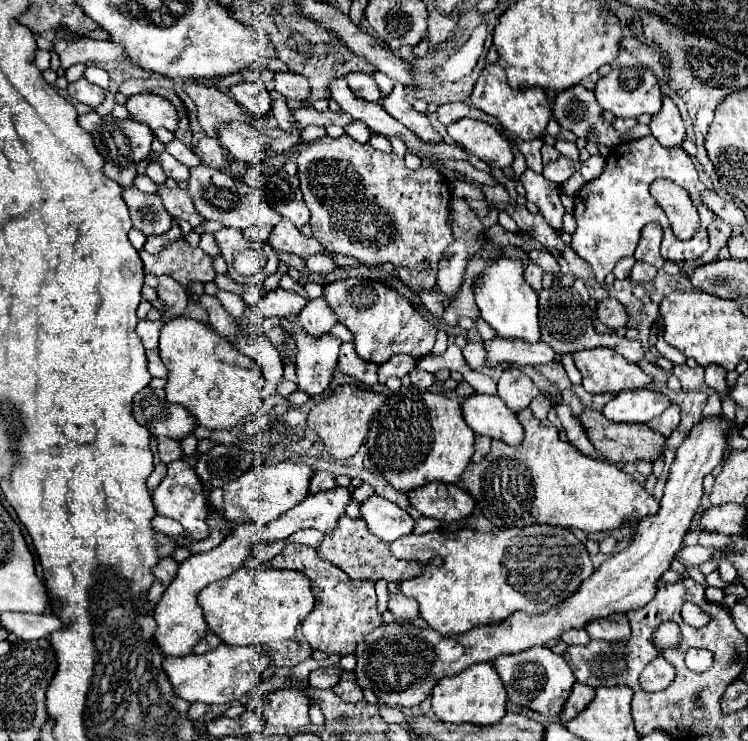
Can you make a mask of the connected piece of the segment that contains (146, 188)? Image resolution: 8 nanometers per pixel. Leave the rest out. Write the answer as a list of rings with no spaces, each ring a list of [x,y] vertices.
[[[144,173],[144,175],[138,175],[138,177],[136,177],[136,181],[134,181],[134,185],[144,193],[151,194],[156,191],[156,183],[154,183],[146,173]]]

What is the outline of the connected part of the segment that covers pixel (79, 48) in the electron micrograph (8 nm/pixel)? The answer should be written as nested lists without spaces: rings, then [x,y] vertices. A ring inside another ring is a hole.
[[[74,39],[54,41],[54,51],[60,55],[60,63],[64,69],[76,65],[76,63],[112,63],[112,61],[124,61],[126,53],[120,43],[114,41],[96,41],[96,39]]]

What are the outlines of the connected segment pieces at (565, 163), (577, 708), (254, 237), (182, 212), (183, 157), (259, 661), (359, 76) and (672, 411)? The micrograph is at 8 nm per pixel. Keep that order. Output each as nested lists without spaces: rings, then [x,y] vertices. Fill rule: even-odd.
[[[560,157],[560,159],[552,161],[550,165],[546,165],[542,175],[544,175],[546,179],[550,179],[550,181],[554,181],[554,183],[562,185],[566,179],[570,179],[570,177],[572,177],[572,173],[574,173],[574,171],[576,171],[576,169],[574,169],[572,161],[570,161],[570,159],[566,159],[566,157]]]
[[[574,683],[572,693],[570,693],[570,697],[568,697],[566,705],[564,705],[564,711],[560,713],[562,723],[572,721],[592,701],[592,697],[594,697],[594,689],[592,687],[582,685],[582,683]]]
[[[250,227],[250,229],[244,231],[244,237],[248,241],[260,241],[260,243],[264,243],[268,239],[270,231],[272,231],[272,227]]]
[[[160,183],[156,193],[160,193],[160,199],[162,199],[166,211],[174,219],[186,219],[192,227],[196,227],[196,225],[202,223],[202,217],[196,213],[196,209],[192,205],[192,199],[188,197],[188,191],[186,189],[180,189],[180,187],[170,189],[170,187],[164,187]]]
[[[178,139],[170,141],[170,143],[166,145],[166,151],[168,151],[170,155],[174,155],[174,157],[176,157],[180,163],[184,163],[186,167],[196,167],[196,165],[202,165],[200,157],[198,157],[192,149],[188,149],[182,141],[178,141]]]
[[[220,643],[214,651],[202,655],[190,653],[184,657],[166,657],[162,665],[178,697],[190,703],[202,701],[208,705],[212,703],[222,705],[222,703],[232,703],[238,697],[250,693],[258,683],[260,673],[272,665],[272,659],[266,647],[232,647]]]
[[[354,71],[354,73],[348,73],[346,75],[346,81],[348,81],[348,87],[362,99],[366,101],[378,101],[380,99],[380,89],[376,85],[376,81],[368,75],[368,73],[362,73],[362,71]]]
[[[670,405],[660,417],[648,421],[646,425],[648,425],[652,431],[662,433],[664,437],[670,437],[670,433],[678,427],[678,423],[680,423],[680,409],[678,409],[676,405]]]

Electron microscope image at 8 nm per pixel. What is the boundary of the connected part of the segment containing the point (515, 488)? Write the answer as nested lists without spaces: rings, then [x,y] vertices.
[[[530,409],[518,413],[518,421],[524,427],[524,439],[520,447],[508,447],[508,443],[500,443],[500,439],[492,441],[490,453],[480,463],[470,463],[462,473],[462,483],[468,493],[478,501],[484,515],[494,525],[506,527],[524,527],[534,523],[550,523],[560,527],[578,527],[582,531],[608,531],[618,529],[626,519],[640,521],[646,515],[656,515],[660,503],[644,491],[644,487],[620,467],[592,459],[580,453],[568,441],[562,441],[560,431],[548,421],[540,421],[532,415]]]

